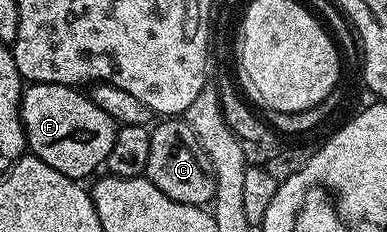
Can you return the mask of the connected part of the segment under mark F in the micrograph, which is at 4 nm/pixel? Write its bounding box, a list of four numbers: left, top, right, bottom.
[21,83,119,179]

